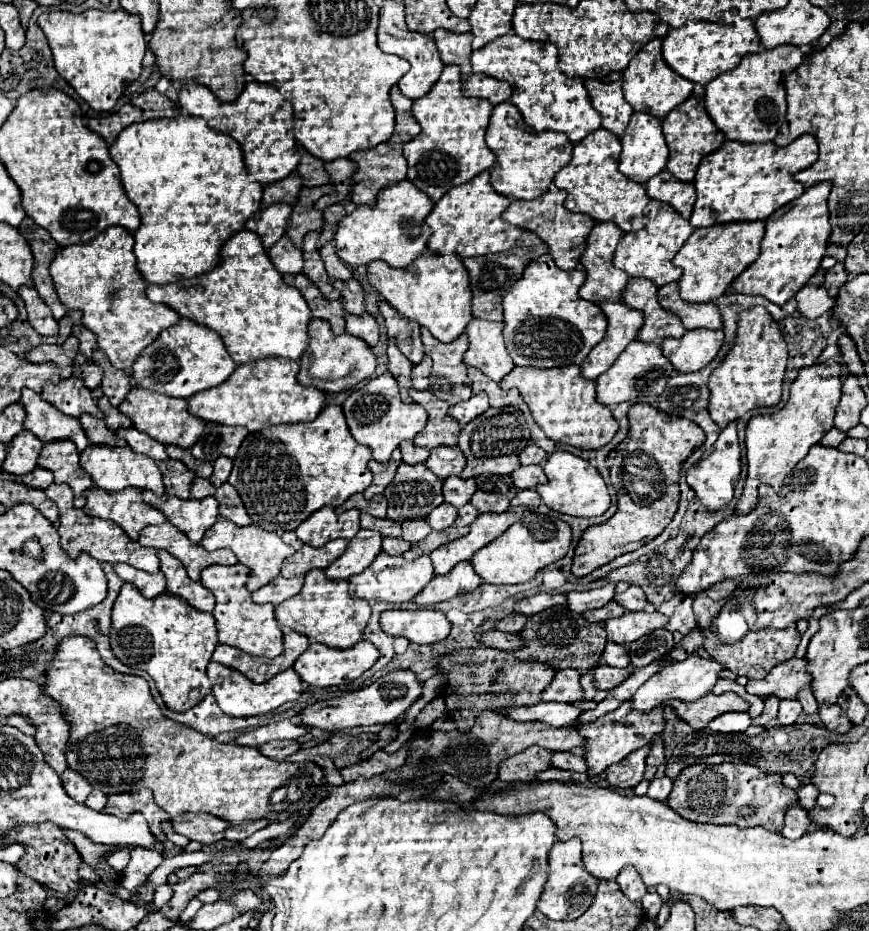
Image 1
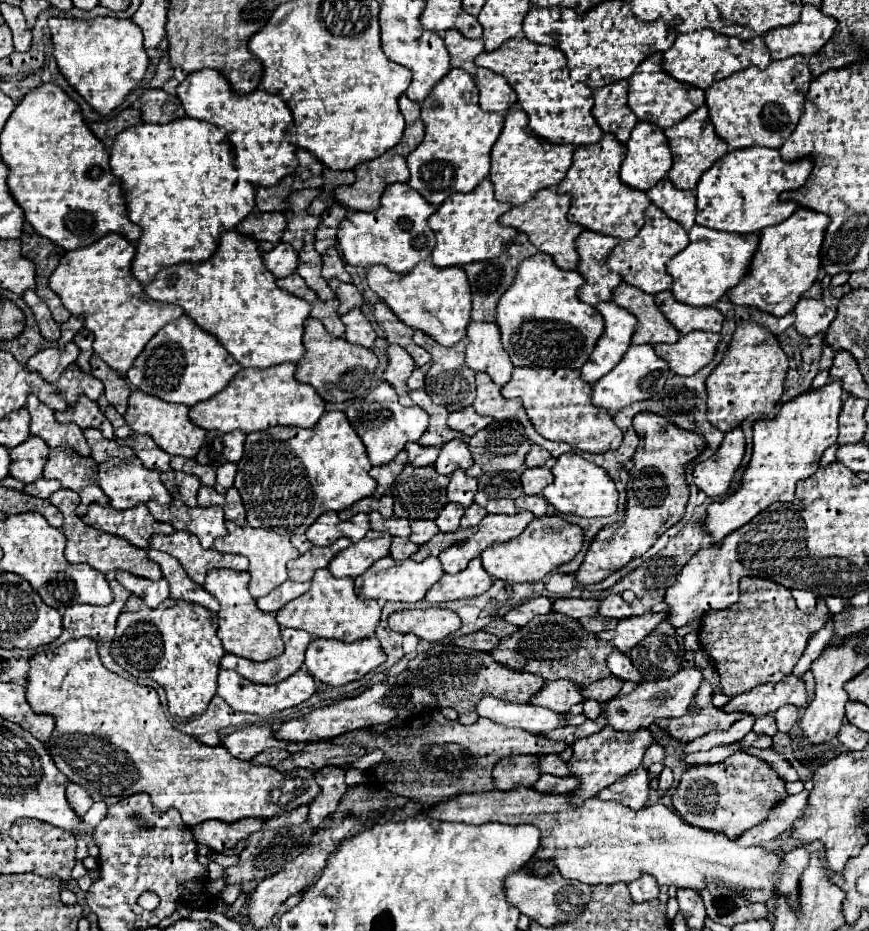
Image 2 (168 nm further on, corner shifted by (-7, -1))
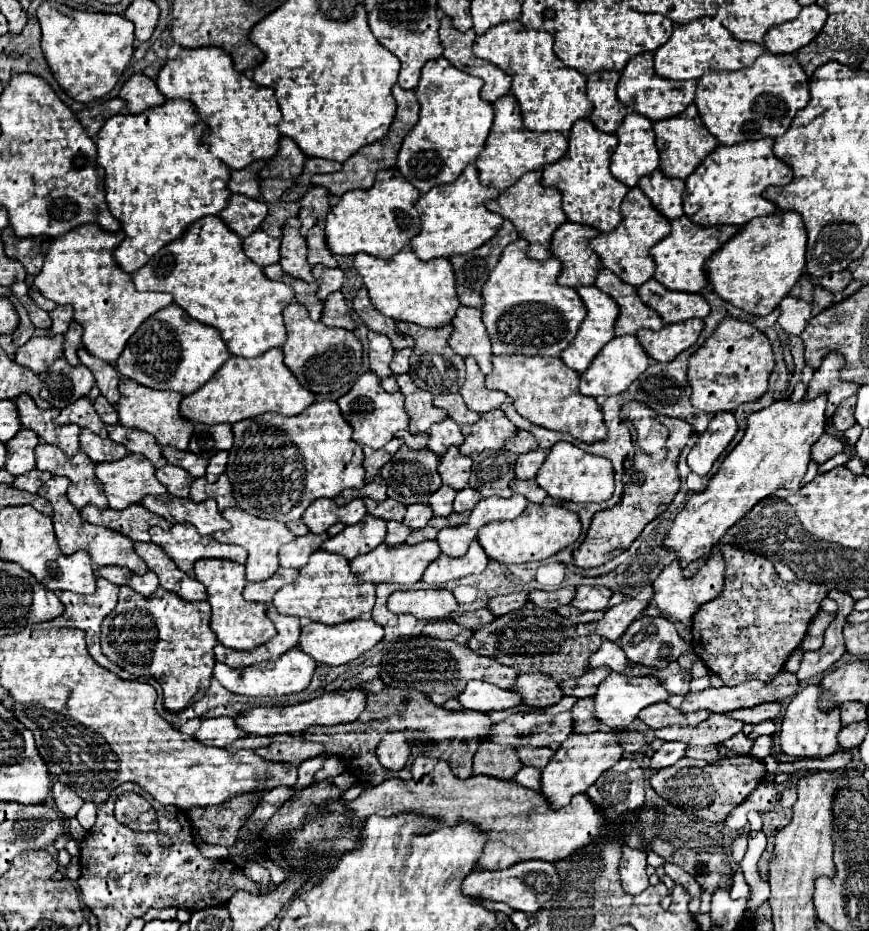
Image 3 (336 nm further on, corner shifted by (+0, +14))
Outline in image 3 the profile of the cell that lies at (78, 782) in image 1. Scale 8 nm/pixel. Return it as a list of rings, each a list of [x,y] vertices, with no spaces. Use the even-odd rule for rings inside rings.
[[[55,781],[53,789],[51,789],[51,795],[53,795],[53,801],[55,801],[61,817],[65,817],[65,819],[77,817],[81,805],[83,805],[83,799],[73,789],[67,789],[67,785],[59,785]]]

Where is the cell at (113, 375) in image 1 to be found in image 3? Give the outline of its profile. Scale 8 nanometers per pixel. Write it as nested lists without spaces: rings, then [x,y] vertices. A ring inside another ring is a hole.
[[[83,347],[77,351],[77,355],[79,355],[79,361],[95,375],[95,381],[97,381],[97,387],[99,387],[101,395],[107,397],[107,401],[111,405],[115,405],[119,401],[119,389],[117,389],[119,373],[117,373],[117,369],[111,367],[109,363],[105,363],[103,359],[97,359],[97,357],[89,355],[89,351],[83,349]]]

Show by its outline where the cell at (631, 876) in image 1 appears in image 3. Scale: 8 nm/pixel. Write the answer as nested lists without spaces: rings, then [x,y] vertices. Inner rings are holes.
[[[623,845],[619,875],[621,875],[621,885],[627,893],[639,893],[649,887],[647,873],[645,873],[645,857],[647,857],[647,851]]]

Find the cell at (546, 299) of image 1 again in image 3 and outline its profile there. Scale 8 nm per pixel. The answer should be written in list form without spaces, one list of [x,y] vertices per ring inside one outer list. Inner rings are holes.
[[[523,239],[509,243],[481,289],[481,313],[493,355],[559,355],[575,339],[587,311],[575,289],[557,285],[561,263],[555,257],[533,261],[525,251],[527,243]]]

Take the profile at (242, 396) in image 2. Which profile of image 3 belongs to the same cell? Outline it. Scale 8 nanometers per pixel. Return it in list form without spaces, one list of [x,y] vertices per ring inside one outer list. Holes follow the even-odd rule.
[[[269,349],[261,357],[245,359],[245,357],[229,357],[225,365],[221,365],[219,373],[199,389],[199,393],[191,393],[191,397],[183,397],[179,413],[197,423],[219,425],[235,421],[243,421],[261,413],[281,413],[281,415],[297,415],[305,411],[315,401],[313,393],[303,389],[295,375],[285,367],[281,349]]]

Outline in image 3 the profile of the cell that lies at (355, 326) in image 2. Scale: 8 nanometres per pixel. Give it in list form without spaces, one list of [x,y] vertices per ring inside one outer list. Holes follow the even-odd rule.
[[[335,291],[335,293],[331,293],[331,295],[325,299],[321,323],[329,325],[329,327],[343,327],[343,329],[349,329],[349,331],[355,329],[353,319],[351,319],[351,315],[349,315],[349,309],[347,309],[347,305],[345,305],[345,299],[343,299],[341,291]]]

